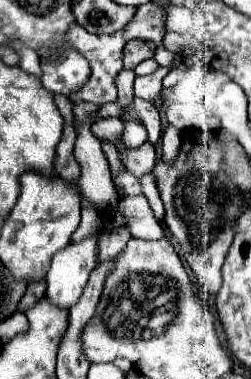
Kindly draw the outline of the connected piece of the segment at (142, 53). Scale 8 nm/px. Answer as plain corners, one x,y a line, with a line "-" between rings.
133,39
125,45
123,51
123,65
125,69
135,69
135,65
139,65
145,59
155,57
155,43
151,41
143,41
143,39

